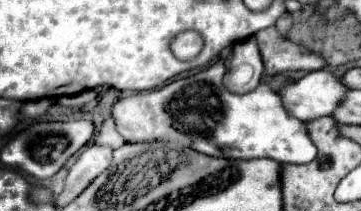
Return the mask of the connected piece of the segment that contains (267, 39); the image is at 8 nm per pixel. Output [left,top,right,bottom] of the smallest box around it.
[257,26,327,75]

